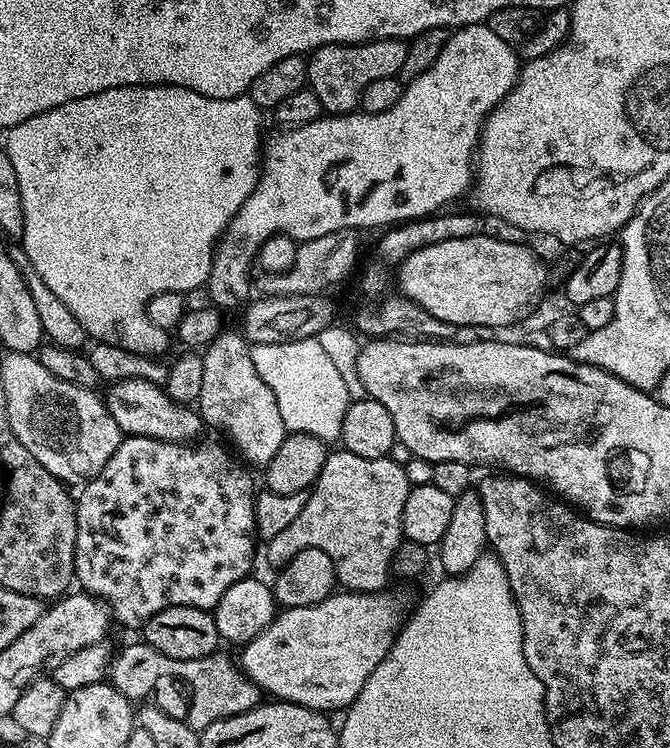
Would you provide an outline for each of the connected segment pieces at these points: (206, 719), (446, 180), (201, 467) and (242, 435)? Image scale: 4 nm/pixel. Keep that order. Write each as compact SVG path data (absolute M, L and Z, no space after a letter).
M137 642L117 651L110 661L110 682L127 700L139 702L153 692L155 703L166 714L203 730L222 718L249 712L261 703L262 693L235 659L213 654L193 660L175 660Z
M487 23L467 24L465 28L457 28L451 33L443 48L442 54L438 54L438 59L434 61L434 66L426 70L426 74L418 74L418 78L407 81L404 84L404 93L398 102L390 110L382 110L382 114L370 114L369 112L355 111L346 112L342 116L331 114L321 115L319 120L310 122L301 128L290 128L277 131L277 136L267 137L266 143L262 148L262 163L260 165L260 181L254 186L250 198L238 210L235 218L228 223L228 228L224 235L216 243L216 248L212 251L212 265L208 275L207 289L213 305L221 311L232 310L235 307L241 309L248 301L250 296L250 276L248 280L248 267L253 267L257 259L262 242L266 238L286 234L294 241L309 240L310 238L322 238L322 234L331 232L343 232L345 230L361 230L368 228L371 224L388 224L384 226L400 226L409 220L423 220L426 216L439 213L451 200L456 200L460 195L467 193L474 183L474 157L478 152L480 142L480 131L484 129L484 119L495 110L506 98L506 94L512 92L517 78L520 76L522 61L517 49L513 45L502 42L494 30L490 30Z
M145 436L123 437L117 450L110 456L102 470L79 489L76 500L76 545L74 546L75 579L87 595L96 597L108 605L111 619L128 628L143 629L144 624L162 610L170 606L194 606L205 610L215 609L216 604L234 586L234 582L245 579L252 568L252 555L256 552L258 537L254 522L254 487L252 480L232 461L232 456L220 444L200 444L185 442L175 444L158 438Z
M223 329L202 354L203 379L197 407L205 425L226 435L245 458L258 468L267 467L288 435L278 413L277 399L254 367L255 357L241 331Z

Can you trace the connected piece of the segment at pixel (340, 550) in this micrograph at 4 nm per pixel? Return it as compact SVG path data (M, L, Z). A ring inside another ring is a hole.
M329 451L302 514L267 541L269 562L279 570L298 550L322 550L333 563L337 581L347 591L385 591L392 559L404 534L402 506L406 506L409 487L404 466L388 456L358 458L353 452Z

